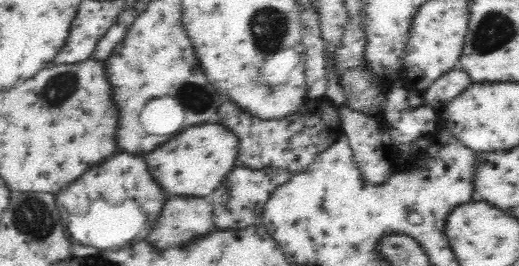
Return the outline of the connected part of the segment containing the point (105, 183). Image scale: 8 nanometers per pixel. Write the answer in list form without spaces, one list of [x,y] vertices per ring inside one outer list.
[[[124,152],[124,154],[118,154],[118,156],[110,158],[108,162],[102,162],[100,166],[88,170],[88,174],[84,174],[84,176],[78,178],[76,182],[68,184],[64,190],[58,192],[56,202],[62,206],[61,208],[66,208],[66,211],[80,212],[80,210],[82,210],[82,212],[86,212],[86,210],[92,206],[94,200],[102,199],[110,200],[110,202],[122,202],[128,200],[128,198],[136,200],[136,202],[144,208],[148,220],[154,220],[154,218],[158,216],[160,208],[162,208],[164,202],[166,202],[166,194],[164,194],[164,190],[152,180],[152,176],[150,176],[150,172],[148,172],[148,168],[146,168],[144,158],[132,156],[132,154],[126,154],[126,152]]]

